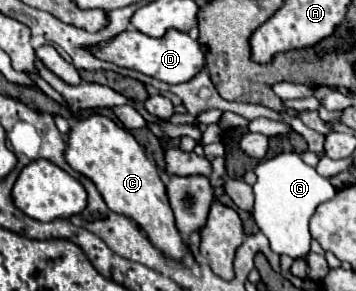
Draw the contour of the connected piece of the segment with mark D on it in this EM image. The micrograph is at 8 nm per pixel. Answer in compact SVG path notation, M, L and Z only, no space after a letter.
M124 31L120 35L116 35L116 39L102 43L98 49L94 49L94 53L120 67L136 69L136 71L150 75L154 79L160 79L164 83L178 85L178 83L186 83L186 81L194 79L196 73L202 71L202 67L206 65L208 49L204 45L200 45L198 39L194 39L182 31L168 31L164 37L148 37L140 31Z

